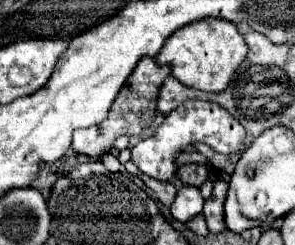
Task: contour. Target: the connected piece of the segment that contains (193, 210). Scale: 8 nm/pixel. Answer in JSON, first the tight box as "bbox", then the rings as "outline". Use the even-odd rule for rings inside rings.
{"bbox":[170,185,204,221],"outline":[[[184,185],[178,191],[178,195],[176,195],[176,199],[174,199],[172,207],[170,207],[170,213],[178,221],[190,221],[198,213],[202,213],[202,205],[204,205],[204,199],[200,195],[200,189]]]}

